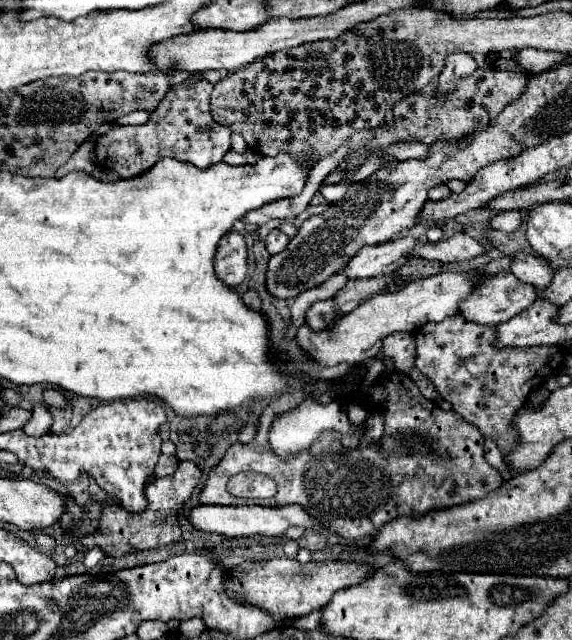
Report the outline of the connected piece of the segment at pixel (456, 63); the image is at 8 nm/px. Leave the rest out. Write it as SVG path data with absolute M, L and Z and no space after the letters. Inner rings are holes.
M452 52L448 54L444 72L440 74L440 84L438 84L438 92L444 94L448 90L454 88L458 78L464 78L468 74L472 74L478 68L478 64L474 62L474 58L466 52Z

